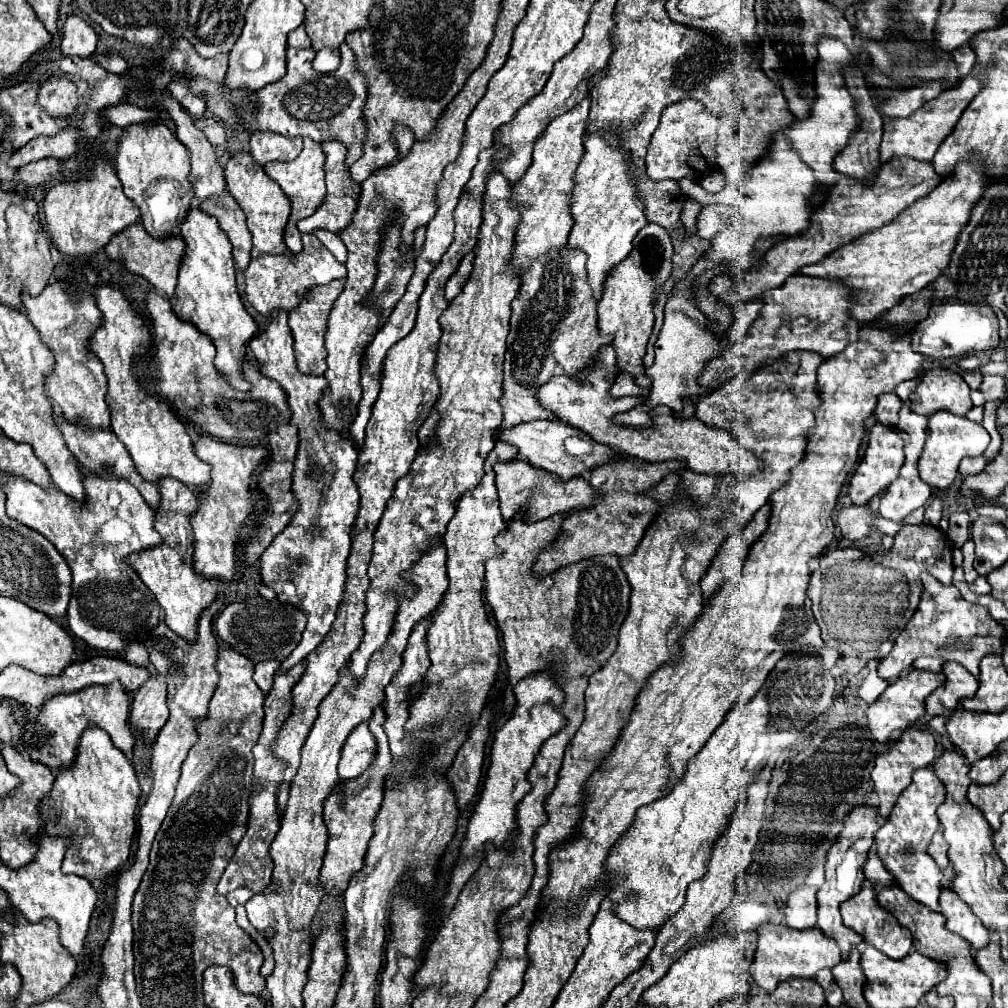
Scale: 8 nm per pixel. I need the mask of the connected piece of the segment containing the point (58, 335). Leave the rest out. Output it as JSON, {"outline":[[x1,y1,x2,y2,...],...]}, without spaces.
{"outline":[[58,280,48,284,40,296,32,298,28,292,22,294,22,304,26,308,26,316,40,332,42,342,54,354,54,370,46,376,46,390,52,400,58,402,62,414,68,420,78,422,80,426,88,428,104,428,110,430,110,410,104,400,106,396,106,376,102,364,92,358,86,350,88,338,100,324,100,310,94,302,94,296,88,292,80,292,74,282]]}

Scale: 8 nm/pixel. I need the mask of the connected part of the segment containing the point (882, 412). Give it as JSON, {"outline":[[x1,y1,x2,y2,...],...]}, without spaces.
{"outline":[[888,392,888,394,882,394,878,398,878,406,874,410,874,418,878,422,884,422,884,426,896,426,898,422,898,412,900,412,900,406,902,406,902,400,894,394,894,392]]}

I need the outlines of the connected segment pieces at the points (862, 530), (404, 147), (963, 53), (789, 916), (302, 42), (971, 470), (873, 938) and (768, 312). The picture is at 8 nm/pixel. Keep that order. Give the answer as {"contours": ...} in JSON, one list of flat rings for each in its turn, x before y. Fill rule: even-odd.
{"contours":[[[848,506,840,510,838,524,842,528,842,534,850,540,860,540,868,534,872,526,872,510,868,506]],[[396,128,394,130,394,136,396,136,398,144,400,144,400,154,404,158,408,154,408,150,412,148,412,144,414,144,414,136,412,136,410,130,404,130,404,128]],[[962,46,960,50,954,50,954,54,956,54,956,64,958,64,960,74,968,76,972,66,974,66,974,62,976,62,976,54,968,46]],[[802,886,786,902,786,924,798,930,816,926,816,888]],[[300,26,296,32,292,32,292,34,288,36,288,44,290,44,292,48,310,48,310,38,308,38,306,30]],[[985,456,965,457,961,460,958,471,963,477,967,475,974,475,981,472,987,463,988,460]],[[862,886,862,890,856,896,842,902,840,912,842,912,842,920,848,928,852,928,856,932,860,932,860,928,864,928,864,932,862,932,864,942,868,942,876,950,884,952,886,956,904,958,912,950,912,932,906,926,900,926,898,920,888,910,884,910,884,906,880,906,880,902,876,902,876,892,872,890,872,886]],[[794,274,780,288,766,292,764,308,760,310,758,320,750,326,748,336,738,340,734,346,722,350,720,358,712,358,706,362,698,384,706,390,706,394,718,390,722,384,730,382,738,374,754,374,762,366,782,358,786,352,794,350,810,350,830,358,842,352,848,344,858,338,858,322,850,318,848,308,852,306,854,296,846,286,832,280,810,278]]]}

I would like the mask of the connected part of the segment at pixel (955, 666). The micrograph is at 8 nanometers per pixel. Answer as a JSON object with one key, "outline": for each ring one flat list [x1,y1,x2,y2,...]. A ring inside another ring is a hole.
{"outline":[[946,662,944,674,946,682,942,684,942,688,936,688,934,694,928,696,926,712,930,716,940,716,948,710,956,710,960,700,972,698,972,694,976,694,978,690,978,680,958,662]]}

